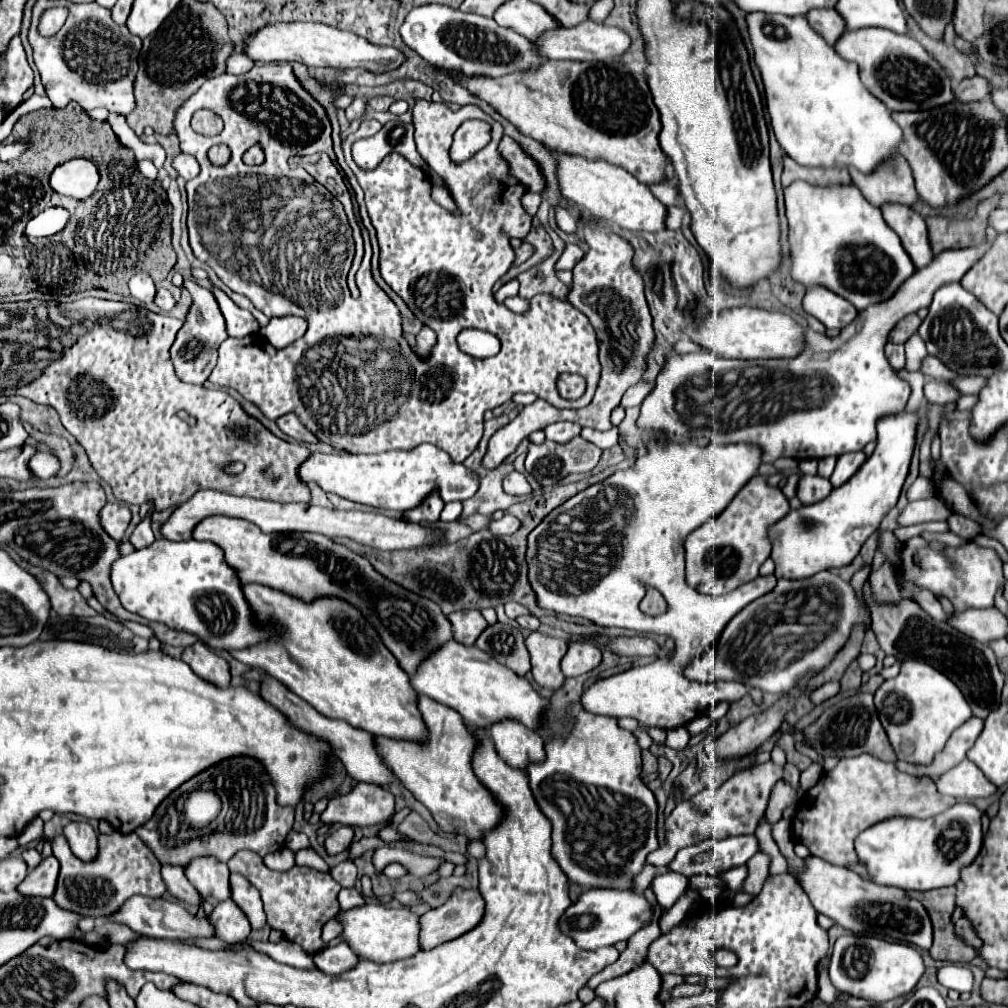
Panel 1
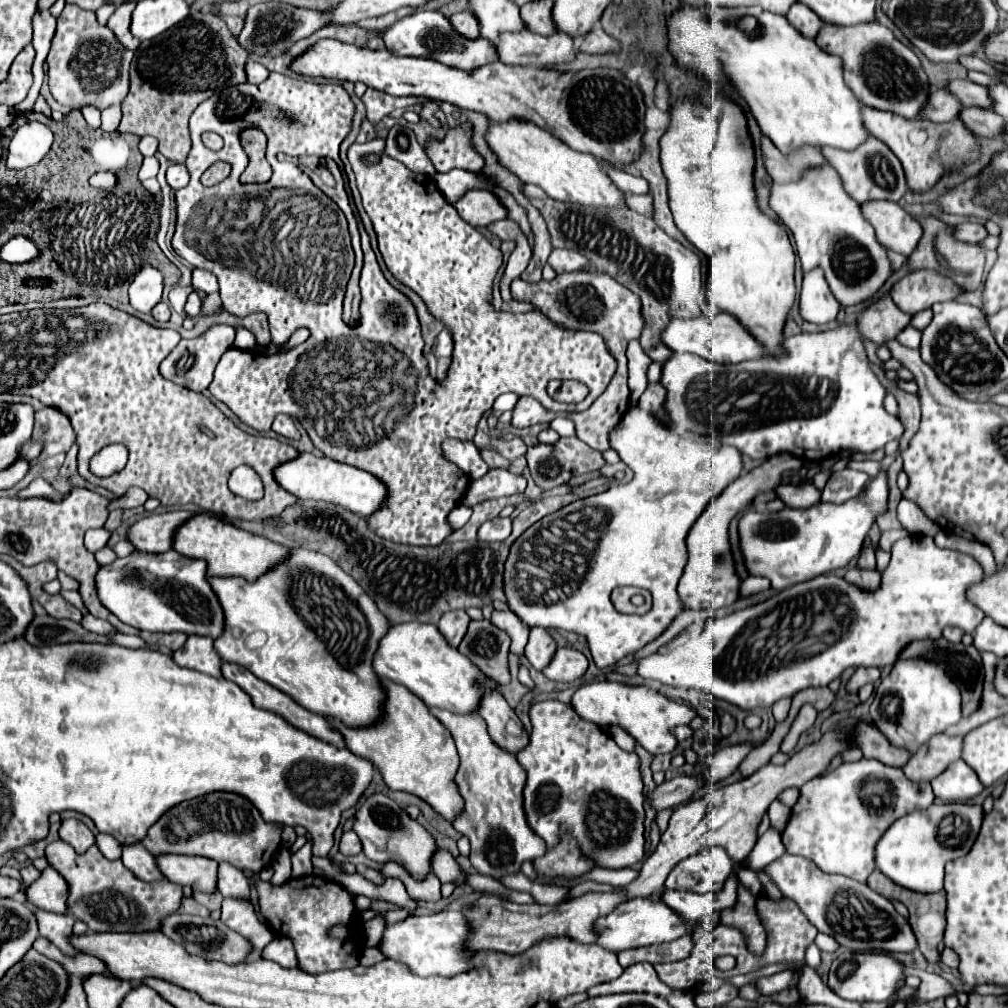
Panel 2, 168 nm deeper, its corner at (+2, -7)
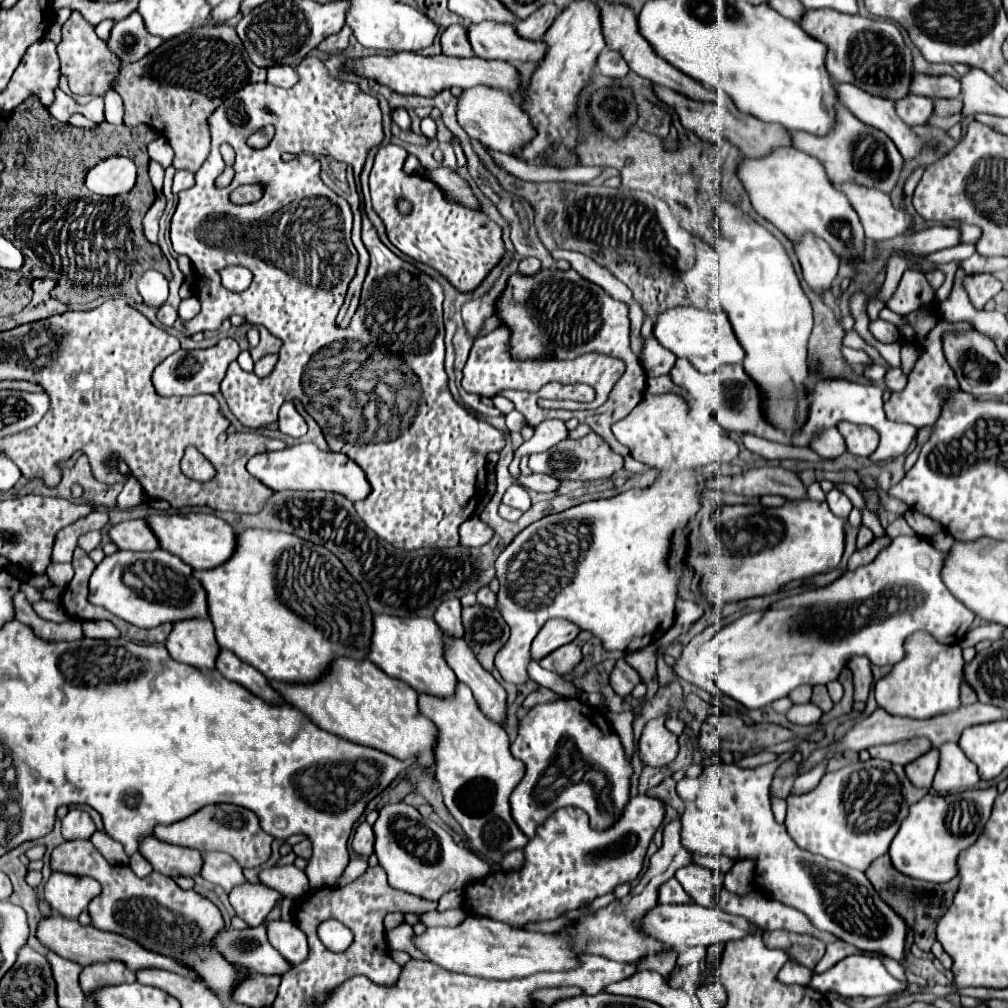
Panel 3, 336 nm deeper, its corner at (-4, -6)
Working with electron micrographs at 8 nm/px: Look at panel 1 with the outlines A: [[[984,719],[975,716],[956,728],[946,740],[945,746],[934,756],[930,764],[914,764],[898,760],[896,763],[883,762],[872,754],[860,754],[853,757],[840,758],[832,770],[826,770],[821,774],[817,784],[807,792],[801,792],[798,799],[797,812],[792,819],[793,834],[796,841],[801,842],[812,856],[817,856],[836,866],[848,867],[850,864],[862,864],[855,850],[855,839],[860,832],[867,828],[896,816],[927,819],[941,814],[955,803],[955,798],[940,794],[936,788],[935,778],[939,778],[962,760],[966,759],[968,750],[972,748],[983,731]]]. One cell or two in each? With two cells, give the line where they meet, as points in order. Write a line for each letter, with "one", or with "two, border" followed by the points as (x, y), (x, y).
A: two, border (896, 763), (895, 766), (900, 771), (934, 779)

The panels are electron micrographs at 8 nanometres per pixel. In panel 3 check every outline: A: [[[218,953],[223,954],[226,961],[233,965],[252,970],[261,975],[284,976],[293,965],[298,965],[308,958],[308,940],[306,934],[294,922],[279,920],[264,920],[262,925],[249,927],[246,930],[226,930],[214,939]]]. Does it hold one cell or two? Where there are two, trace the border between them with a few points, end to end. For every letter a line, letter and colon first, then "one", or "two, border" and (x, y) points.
A: two, border (262, 925), (265, 928), (268, 941), (293, 964)

